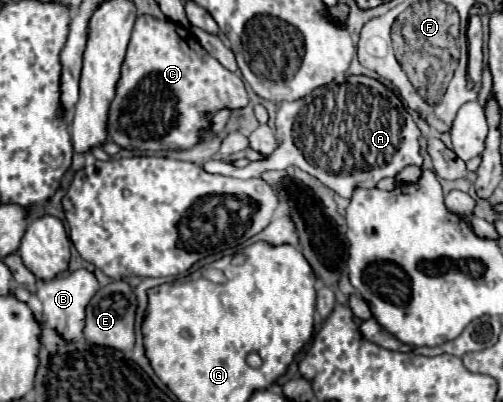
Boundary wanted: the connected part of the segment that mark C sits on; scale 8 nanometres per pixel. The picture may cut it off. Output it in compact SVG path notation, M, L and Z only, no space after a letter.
M139 16L135 20L131 42L121 66L121 78L117 82L115 98L109 106L107 136L121 148L143 152L143 150L185 150L199 142L199 132L209 126L211 116L221 108L243 108L249 102L243 80L223 68L203 46L195 40L195 34L173 20L157 20L153 16Z

